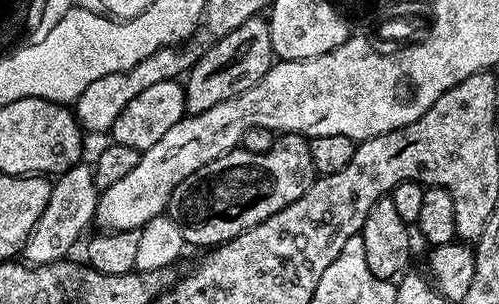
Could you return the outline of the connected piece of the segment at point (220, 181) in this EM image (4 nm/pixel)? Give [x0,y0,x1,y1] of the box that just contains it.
[167,135,315,246]

